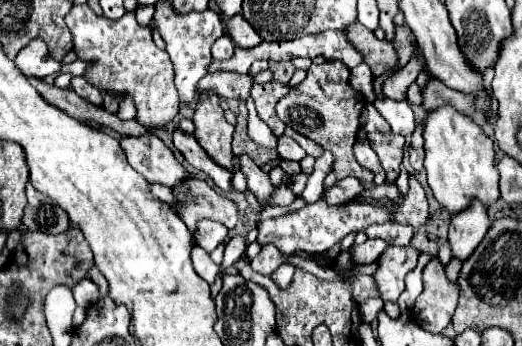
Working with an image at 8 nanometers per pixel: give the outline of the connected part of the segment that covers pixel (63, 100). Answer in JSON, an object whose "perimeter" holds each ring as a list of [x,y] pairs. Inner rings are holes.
{"perimeter":[[[29,77],[29,81],[45,97],[45,101],[49,101],[51,105],[63,109],[65,113],[69,113],[71,117],[75,117],[79,121],[87,121],[87,119],[89,121],[99,121],[103,127],[111,127],[111,129],[115,129],[119,133],[125,133],[125,135],[131,135],[131,137],[139,137],[139,135],[147,133],[147,129],[141,127],[135,119],[123,121],[117,115],[105,111],[103,107],[95,107],[89,101],[81,99],[73,91],[59,89],[59,87],[49,87],[41,79],[37,79],[37,77]]]}

